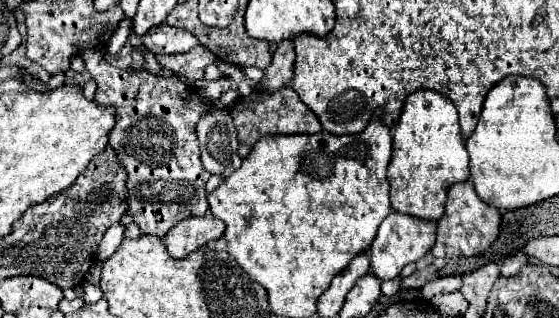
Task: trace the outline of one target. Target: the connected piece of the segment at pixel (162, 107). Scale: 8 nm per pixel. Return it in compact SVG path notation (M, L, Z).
M85 49L83 61L87 71L97 83L95 101L99 105L113 105L117 109L117 123L113 131L109 133L109 145L117 151L117 157L127 169L129 175L129 215L133 215L133 221L141 227L141 233L145 235L157 235L165 237L165 233L181 219L191 215L205 215L207 211L207 195L205 195L205 183L211 177L209 171L203 169L199 159L199 145L195 135L197 121L213 111L231 111L221 103L221 99L205 99L197 93L195 87L183 83L179 77L163 77L153 75L145 67L141 69L117 69L109 65L99 51Z

